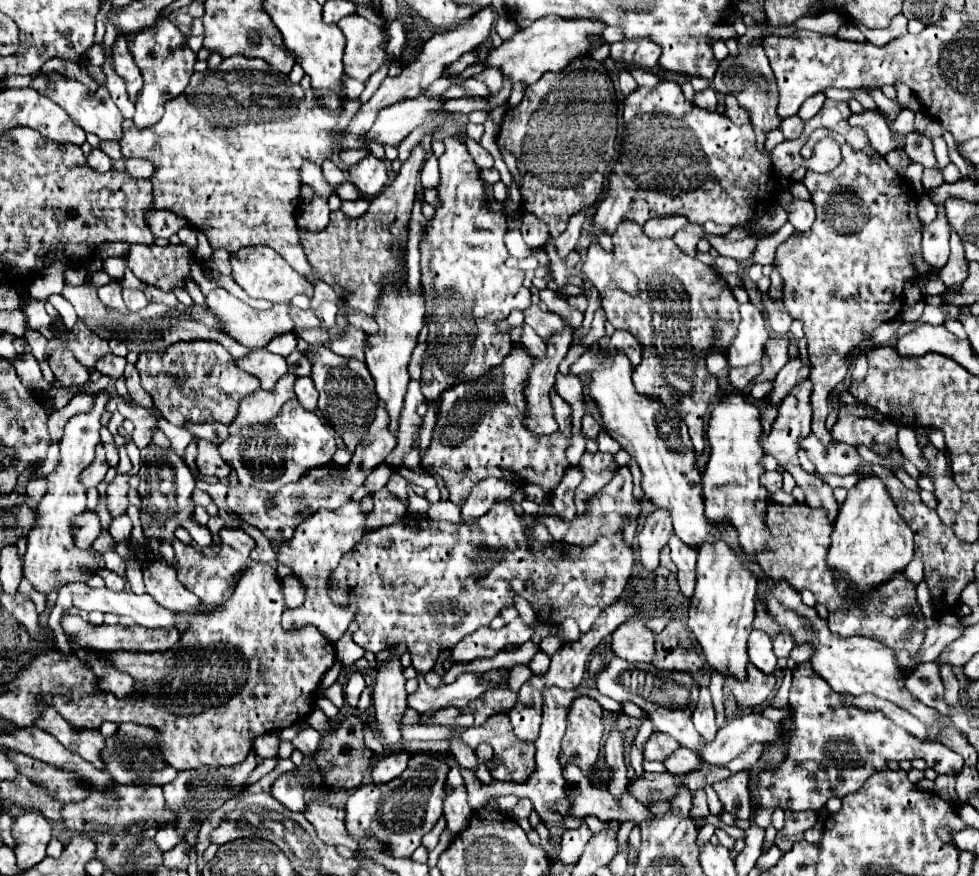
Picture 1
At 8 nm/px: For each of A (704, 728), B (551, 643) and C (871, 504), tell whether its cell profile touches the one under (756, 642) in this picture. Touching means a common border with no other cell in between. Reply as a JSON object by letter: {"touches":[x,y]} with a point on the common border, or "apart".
{"A":"apart","B":"apart","C":"apart"}

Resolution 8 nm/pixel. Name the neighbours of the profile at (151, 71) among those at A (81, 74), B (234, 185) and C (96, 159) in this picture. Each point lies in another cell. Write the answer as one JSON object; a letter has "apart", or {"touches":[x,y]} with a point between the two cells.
{"A":"apart","B":{"touches":[162,115]},"C":"apart"}

